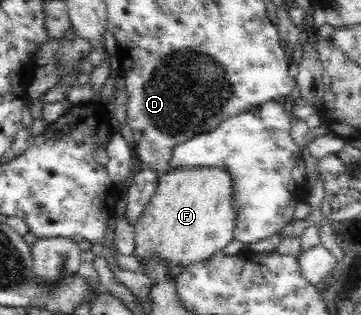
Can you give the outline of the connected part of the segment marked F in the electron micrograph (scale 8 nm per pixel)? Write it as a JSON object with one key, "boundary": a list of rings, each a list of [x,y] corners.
{"boundary":[[[178,169],[164,173],[158,179],[156,193],[142,215],[133,223],[134,232],[134,259],[140,265],[139,271],[146,270],[150,259],[165,267],[186,267],[194,263],[202,263],[212,259],[233,240],[235,215],[231,206],[231,181],[229,175],[217,169]]]}

